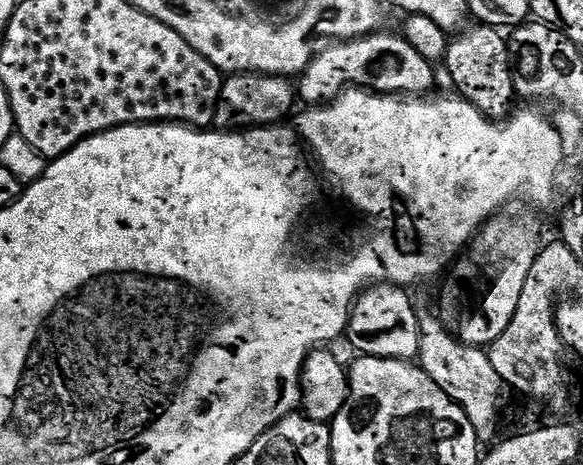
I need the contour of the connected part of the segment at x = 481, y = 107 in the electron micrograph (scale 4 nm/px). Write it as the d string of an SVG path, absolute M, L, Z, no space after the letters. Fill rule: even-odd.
M481 24L471 27L471 30L463 29L457 35L459 38L451 41L446 49L444 67L461 97L475 106L484 117L501 120L511 113L515 105L513 102L516 102L510 47L501 29Z

